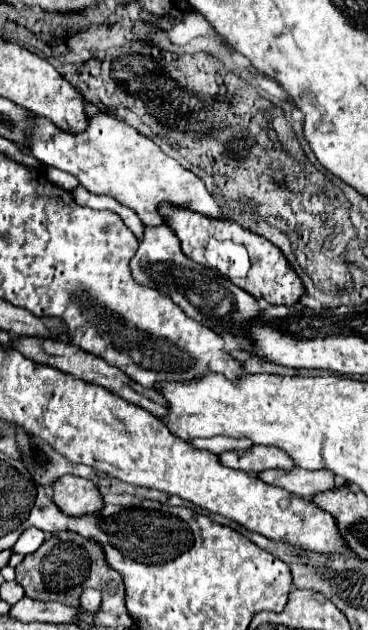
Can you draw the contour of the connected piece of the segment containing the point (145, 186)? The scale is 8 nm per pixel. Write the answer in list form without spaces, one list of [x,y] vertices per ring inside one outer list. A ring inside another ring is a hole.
[[[105,112],[87,114],[87,128],[75,136],[57,128],[51,120],[35,116],[29,140],[29,150],[39,162],[73,174],[91,194],[107,194],[133,208],[145,226],[163,224],[163,216],[157,212],[157,204],[163,200],[211,218],[223,218],[219,204],[207,192],[201,178],[163,154],[151,138]]]

